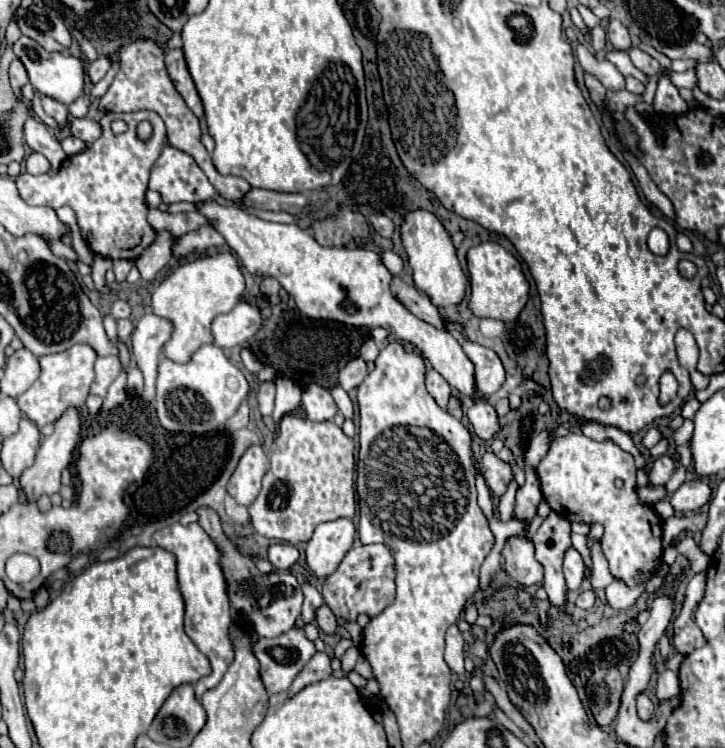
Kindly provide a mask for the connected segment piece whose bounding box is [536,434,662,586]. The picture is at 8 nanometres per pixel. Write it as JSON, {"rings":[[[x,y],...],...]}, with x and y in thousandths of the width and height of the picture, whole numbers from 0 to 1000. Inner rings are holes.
{"rings":[[[783,580],[761,591],[756,607],[748,612],[739,631],[748,647],[750,668],[764,684],[783,693],[786,698],[833,701],[836,711],[830,717],[830,735],[839,746],[841,765],[847,773],[861,775],[866,783],[874,783],[886,773],[894,773],[905,765],[913,749],[913,693],[902,684],[902,679],[897,679],[894,674],[883,674],[877,666],[877,620],[872,607],[858,604],[858,599],[850,596],[847,591],[822,591],[800,580]],[[850,639],[861,644],[858,652],[847,650]]]}

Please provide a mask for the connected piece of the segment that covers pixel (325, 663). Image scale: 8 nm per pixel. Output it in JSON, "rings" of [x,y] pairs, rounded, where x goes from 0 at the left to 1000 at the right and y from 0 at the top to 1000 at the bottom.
{"rings":[[[436,872],[430,877],[430,882],[419,890],[419,896],[414,898],[414,904],[408,904],[408,909],[403,912],[400,922],[397,922],[397,933],[403,933],[406,928],[411,928],[419,917],[430,914],[430,912],[439,912],[439,909],[447,909],[458,901],[458,893],[455,893],[455,880],[450,872]]]}

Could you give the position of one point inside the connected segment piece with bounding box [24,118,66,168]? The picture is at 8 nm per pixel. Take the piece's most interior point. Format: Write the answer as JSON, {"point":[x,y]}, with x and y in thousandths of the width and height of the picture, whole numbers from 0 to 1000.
{"point":[54,183]}

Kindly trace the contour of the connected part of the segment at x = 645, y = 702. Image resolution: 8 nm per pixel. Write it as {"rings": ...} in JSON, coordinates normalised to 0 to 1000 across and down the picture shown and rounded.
{"rings":[[[891,928],[880,930],[880,957],[883,957],[883,963],[897,963],[902,957],[902,941],[897,939],[897,933]]]}

